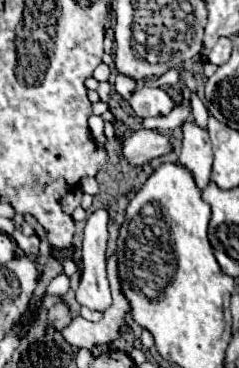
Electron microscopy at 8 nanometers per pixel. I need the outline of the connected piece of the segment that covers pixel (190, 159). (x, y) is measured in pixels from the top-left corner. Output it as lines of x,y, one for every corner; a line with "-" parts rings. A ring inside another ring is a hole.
195,123
183,125
183,149
179,155
179,165
187,167
199,189
205,189
209,183
213,153
209,147
209,135
205,129
199,129

